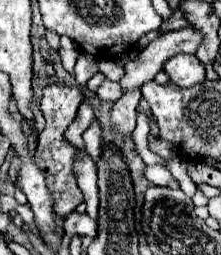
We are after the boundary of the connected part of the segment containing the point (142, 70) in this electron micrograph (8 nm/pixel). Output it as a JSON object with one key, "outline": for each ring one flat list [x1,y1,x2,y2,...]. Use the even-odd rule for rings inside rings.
{"outline":[[192,27,160,35,136,59,130,59,124,65,126,75,122,77,120,85,126,91,142,87,144,81,148,83,156,77,156,73,164,67,164,63,170,57,174,57,178,53,196,53,200,41,202,41,202,33,198,33]]}

